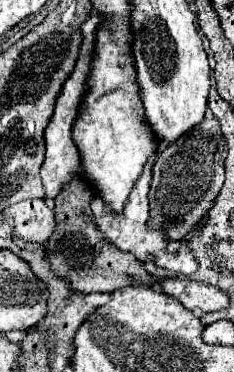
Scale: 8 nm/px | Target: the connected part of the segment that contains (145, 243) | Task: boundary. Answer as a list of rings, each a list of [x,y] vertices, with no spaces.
[[[146,166],[140,182],[136,182],[134,186],[134,194],[130,194],[128,198],[128,204],[126,204],[126,210],[122,214],[112,214],[110,210],[106,210],[104,202],[100,198],[94,198],[92,200],[92,212],[94,212],[94,218],[96,218],[96,224],[100,228],[100,232],[104,234],[104,238],[108,238],[112,244],[116,244],[120,250],[124,252],[132,252],[138,260],[144,258],[144,254],[152,254],[154,256],[154,262],[162,268],[168,268],[176,274],[184,274],[184,276],[190,276],[194,268],[198,268],[198,264],[194,262],[192,254],[190,254],[190,248],[188,248],[188,240],[180,240],[180,246],[174,254],[170,254],[166,248],[168,248],[168,240],[162,232],[154,232],[154,230],[148,230],[146,228],[146,220],[148,220],[148,188],[150,188],[150,178],[152,178],[152,172],[150,168]]]

